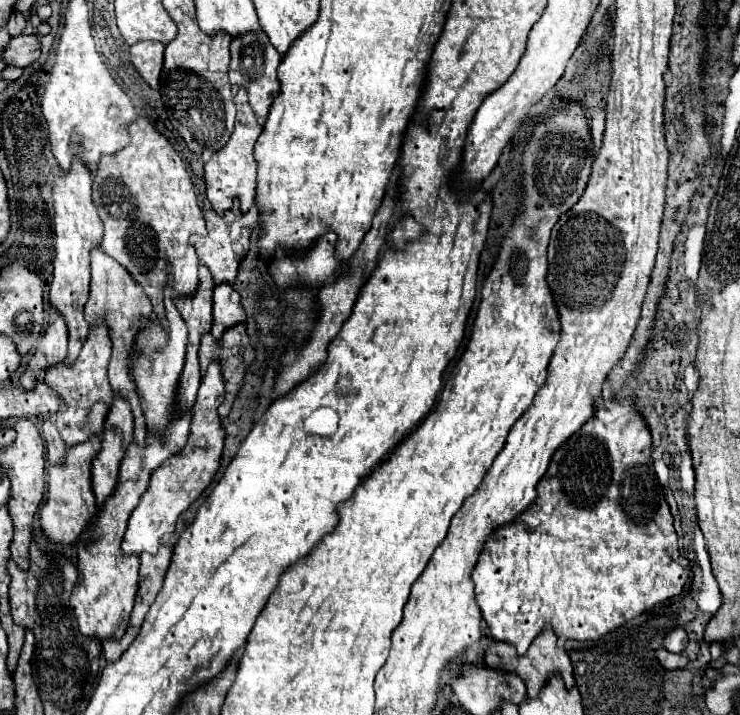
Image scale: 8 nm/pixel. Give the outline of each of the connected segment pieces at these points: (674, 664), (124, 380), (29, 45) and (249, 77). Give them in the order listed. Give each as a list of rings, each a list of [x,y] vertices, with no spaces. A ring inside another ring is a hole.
[[[665,649],[657,651],[657,659],[665,669],[671,669],[671,671],[673,669],[685,669],[689,665],[689,659],[685,655],[673,655],[673,653],[665,651]]]
[[[95,245],[91,249],[91,295],[89,301],[85,305],[85,319],[89,325],[95,323],[103,323],[109,327],[109,335],[113,341],[113,355],[109,361],[109,383],[113,387],[113,391],[121,393],[133,409],[135,415],[135,441],[143,443],[145,441],[145,419],[143,419],[143,411],[141,411],[141,401],[137,397],[133,379],[129,375],[129,355],[133,349],[133,341],[135,335],[141,329],[141,319],[153,315],[153,305],[149,301],[149,297],[145,295],[143,287],[137,285],[137,281],[133,281],[133,275],[129,271],[125,271],[123,265],[119,265],[117,261],[113,261],[113,257],[109,257],[107,253],[101,251],[99,245]]]
[[[35,35],[13,37],[3,49],[3,57],[5,61],[9,61],[9,67],[27,67],[33,61],[37,61],[39,55],[41,55],[41,47]]]
[[[259,29],[253,33],[245,33],[241,37],[233,37],[231,41],[231,67],[229,67],[229,81],[245,87],[249,93],[249,103],[257,117],[267,117],[269,107],[279,93],[279,79],[277,79],[277,67],[281,63],[281,55],[277,49],[269,43],[269,37]]]

